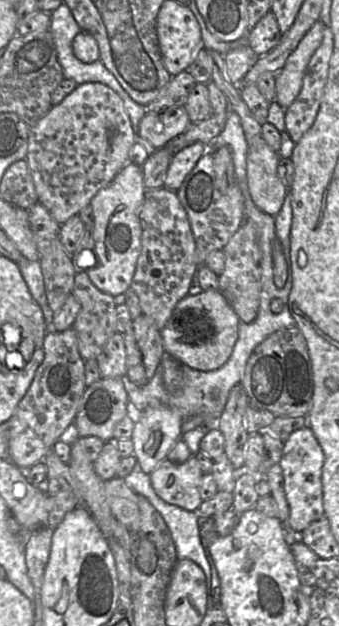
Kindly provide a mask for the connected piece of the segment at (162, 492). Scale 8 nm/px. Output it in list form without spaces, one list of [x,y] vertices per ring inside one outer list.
[[[192,456],[182,464],[163,460],[150,479],[155,493],[166,503],[195,512],[203,502],[199,492],[203,474],[198,460]]]

